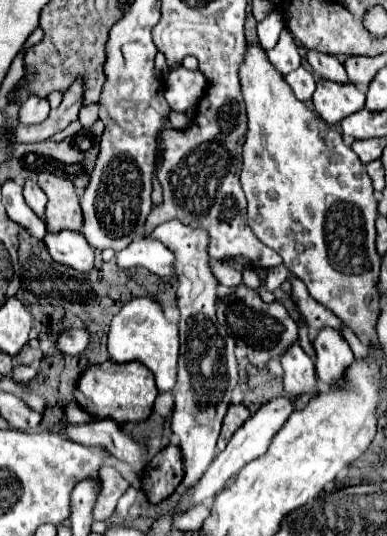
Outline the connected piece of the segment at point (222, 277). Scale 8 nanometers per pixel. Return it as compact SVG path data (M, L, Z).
M211 261L211 269L217 277L217 281L221 285L227 285L227 287L237 287L241 283L241 271L229 267L225 261Z

